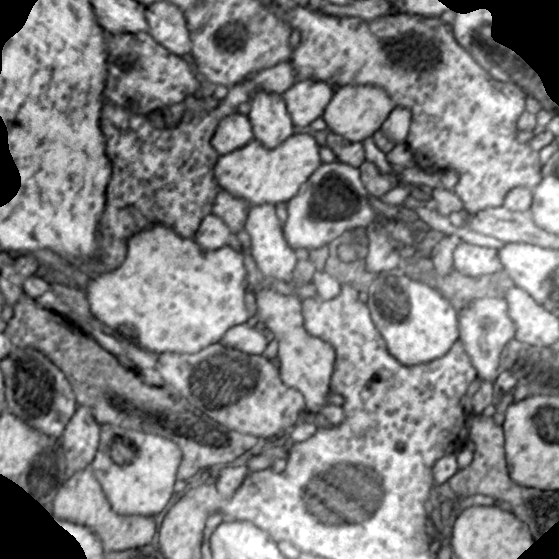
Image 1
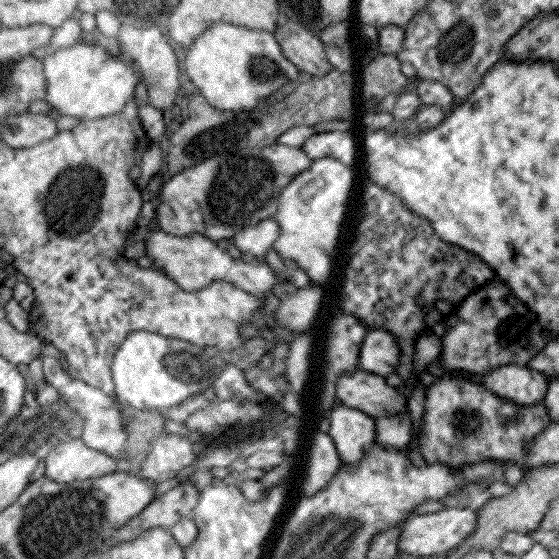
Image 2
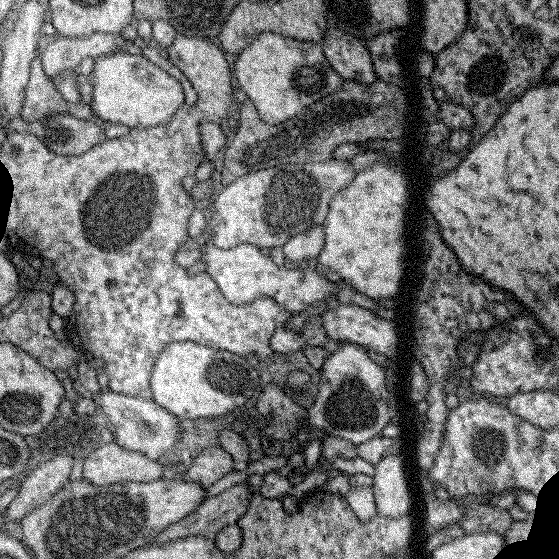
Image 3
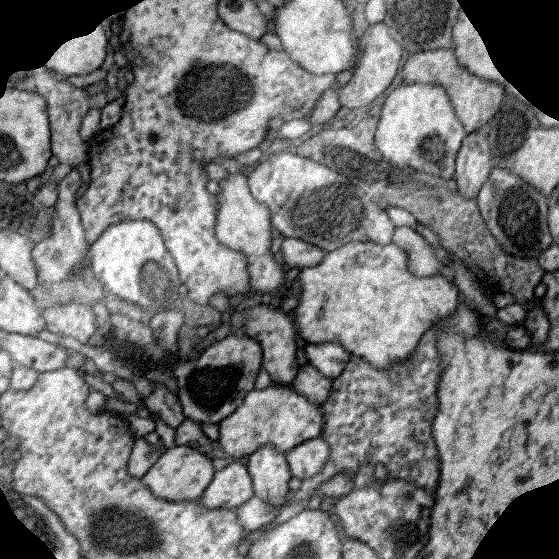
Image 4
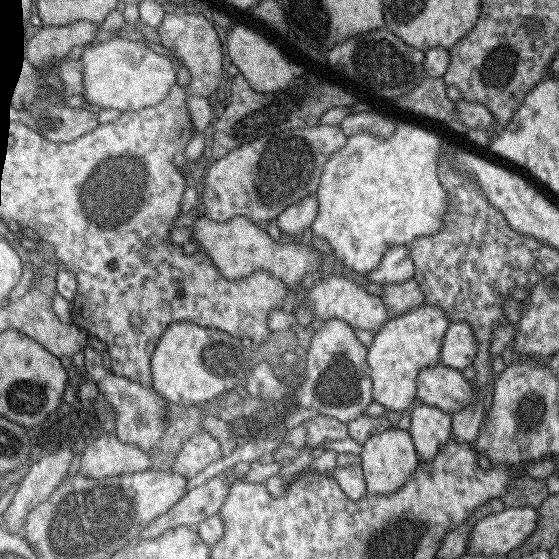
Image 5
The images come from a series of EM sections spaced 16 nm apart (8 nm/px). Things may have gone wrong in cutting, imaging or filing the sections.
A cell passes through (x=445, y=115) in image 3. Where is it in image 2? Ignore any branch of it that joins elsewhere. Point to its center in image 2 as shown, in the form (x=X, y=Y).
(x=433, y=93)

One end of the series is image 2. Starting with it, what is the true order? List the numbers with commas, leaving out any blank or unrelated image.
2, 4, 5, 1, 3

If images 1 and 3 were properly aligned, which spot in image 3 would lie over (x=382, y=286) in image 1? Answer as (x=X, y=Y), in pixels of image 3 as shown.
(x=248, y=381)

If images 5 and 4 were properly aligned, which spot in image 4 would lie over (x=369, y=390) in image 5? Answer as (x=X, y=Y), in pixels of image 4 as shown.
(x=224, y=416)

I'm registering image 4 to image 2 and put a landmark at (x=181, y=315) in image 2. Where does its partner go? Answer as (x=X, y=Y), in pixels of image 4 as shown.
(x=194, y=247)

